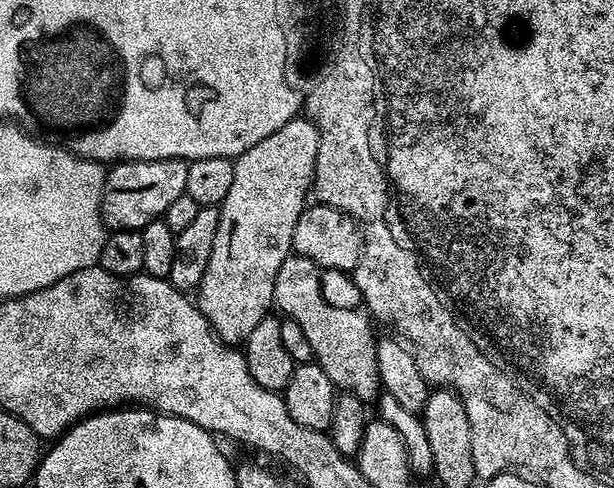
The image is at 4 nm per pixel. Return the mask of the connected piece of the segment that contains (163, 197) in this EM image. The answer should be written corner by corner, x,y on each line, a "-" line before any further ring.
181,159
120,161
107,172
107,190
103,192
103,224
111,231
142,231
154,219
162,219
165,209
185,193
187,163

